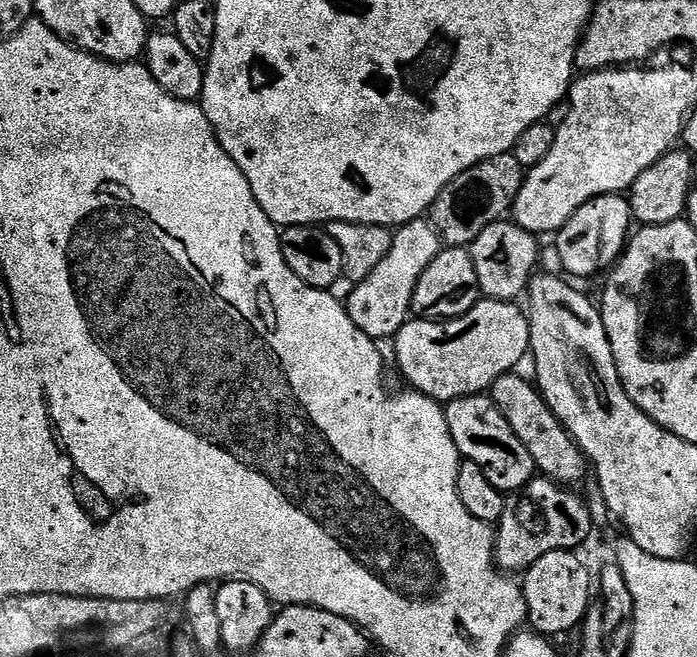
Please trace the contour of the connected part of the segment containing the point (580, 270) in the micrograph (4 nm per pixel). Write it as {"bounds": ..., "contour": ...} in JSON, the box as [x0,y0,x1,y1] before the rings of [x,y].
{"bounds":[554,195,633,276],"contour":[[[623,195],[595,196],[583,204],[554,236],[556,256],[561,266],[569,272],[567,275],[592,276],[595,272],[603,273],[611,269],[630,239],[633,224],[632,207]]]}

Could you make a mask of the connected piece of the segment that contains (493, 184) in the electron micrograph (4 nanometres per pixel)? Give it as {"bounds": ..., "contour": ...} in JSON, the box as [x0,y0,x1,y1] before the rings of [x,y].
{"bounds":[430,152,526,248],"contour":[[[511,152],[491,156],[482,164],[475,164],[470,170],[458,174],[438,194],[431,206],[430,219],[440,235],[441,241],[450,248],[468,248],[495,220],[505,219],[512,211],[512,203],[522,190],[526,169],[514,158]]]}

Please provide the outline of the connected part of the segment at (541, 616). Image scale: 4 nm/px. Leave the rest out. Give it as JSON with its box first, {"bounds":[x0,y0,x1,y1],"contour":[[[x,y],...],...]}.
{"bounds":[522,550,594,638],"contour":[[[572,550],[542,554],[523,573],[522,587],[531,631],[549,638],[575,633],[584,623],[588,607],[594,603],[594,576],[581,567]]]}

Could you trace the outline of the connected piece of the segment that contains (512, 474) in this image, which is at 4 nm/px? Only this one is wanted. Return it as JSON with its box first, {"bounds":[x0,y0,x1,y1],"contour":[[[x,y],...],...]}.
{"bounds":[444,394,537,494],"contour":[[[481,394],[447,401],[444,417],[461,457],[479,466],[482,474],[490,478],[490,486],[505,494],[516,494],[527,489],[528,483],[537,475],[536,463],[534,458],[530,458],[530,450],[518,442],[518,434],[510,430],[506,418],[502,418],[491,398]]]}

